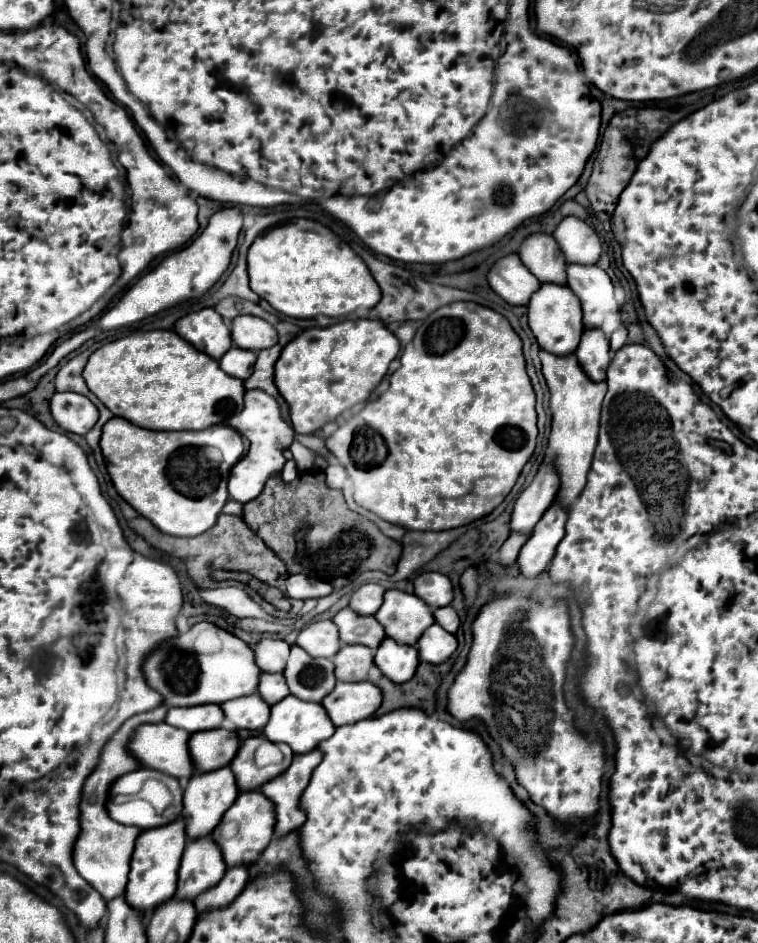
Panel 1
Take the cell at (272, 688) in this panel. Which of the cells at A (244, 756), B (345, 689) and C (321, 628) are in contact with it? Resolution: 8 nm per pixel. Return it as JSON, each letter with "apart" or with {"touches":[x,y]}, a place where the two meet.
{"A":"apart","B":"apart","C":"apart"}

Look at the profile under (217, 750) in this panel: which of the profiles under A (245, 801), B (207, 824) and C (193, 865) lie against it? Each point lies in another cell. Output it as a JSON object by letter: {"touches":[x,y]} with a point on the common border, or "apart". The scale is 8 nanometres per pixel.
{"A":"apart","B":{"touches":[212,770]},"C":"apart"}

